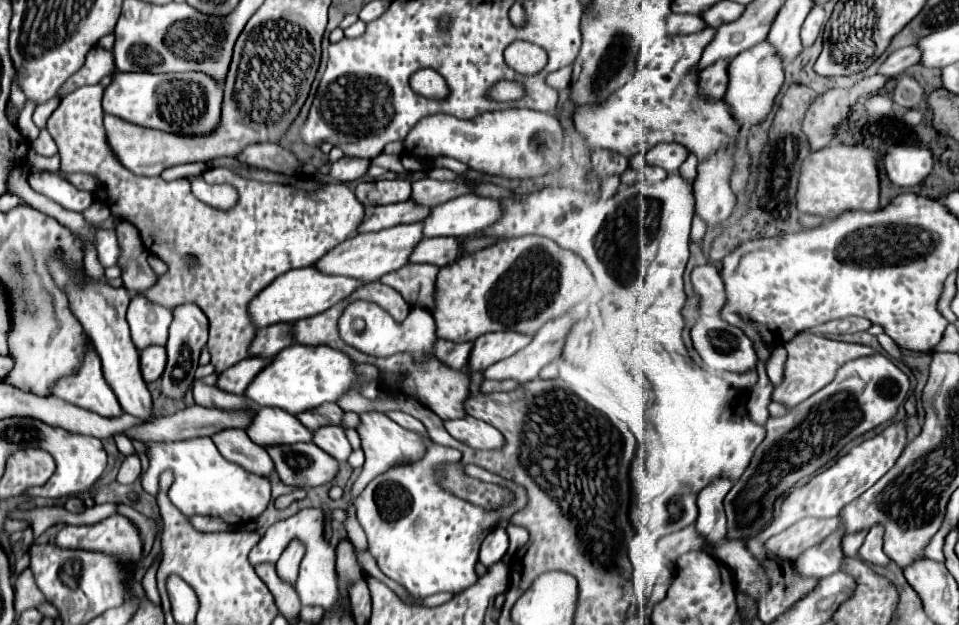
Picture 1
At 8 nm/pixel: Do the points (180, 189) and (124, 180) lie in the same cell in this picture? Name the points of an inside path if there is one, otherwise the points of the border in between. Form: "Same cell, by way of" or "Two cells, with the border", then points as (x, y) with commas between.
Same cell, by way of (172, 188), (157, 203), (138, 200)

